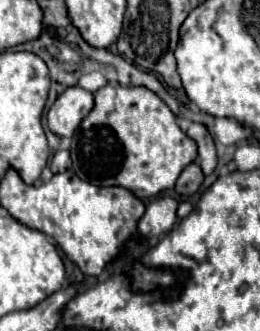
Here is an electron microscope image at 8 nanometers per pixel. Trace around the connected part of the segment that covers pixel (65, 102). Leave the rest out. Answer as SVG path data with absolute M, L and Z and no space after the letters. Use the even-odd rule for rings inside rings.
M80 86L66 88L56 102L50 106L46 122L50 132L56 136L72 136L74 130L80 126L82 118L92 110L94 96Z

